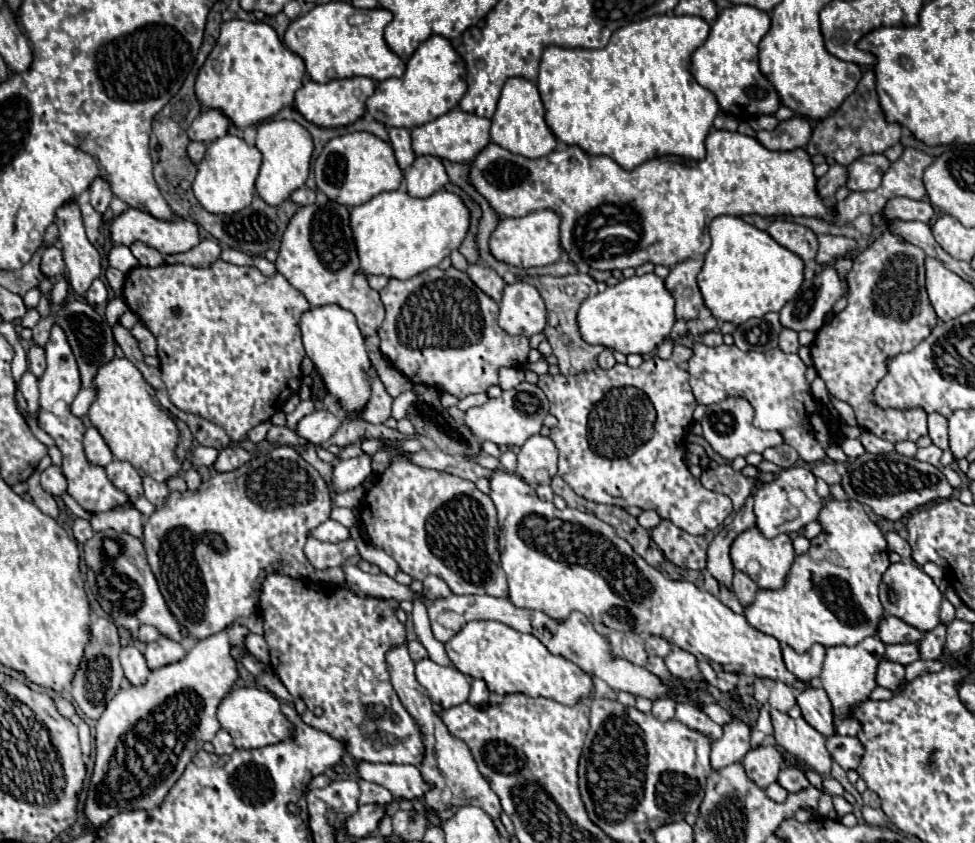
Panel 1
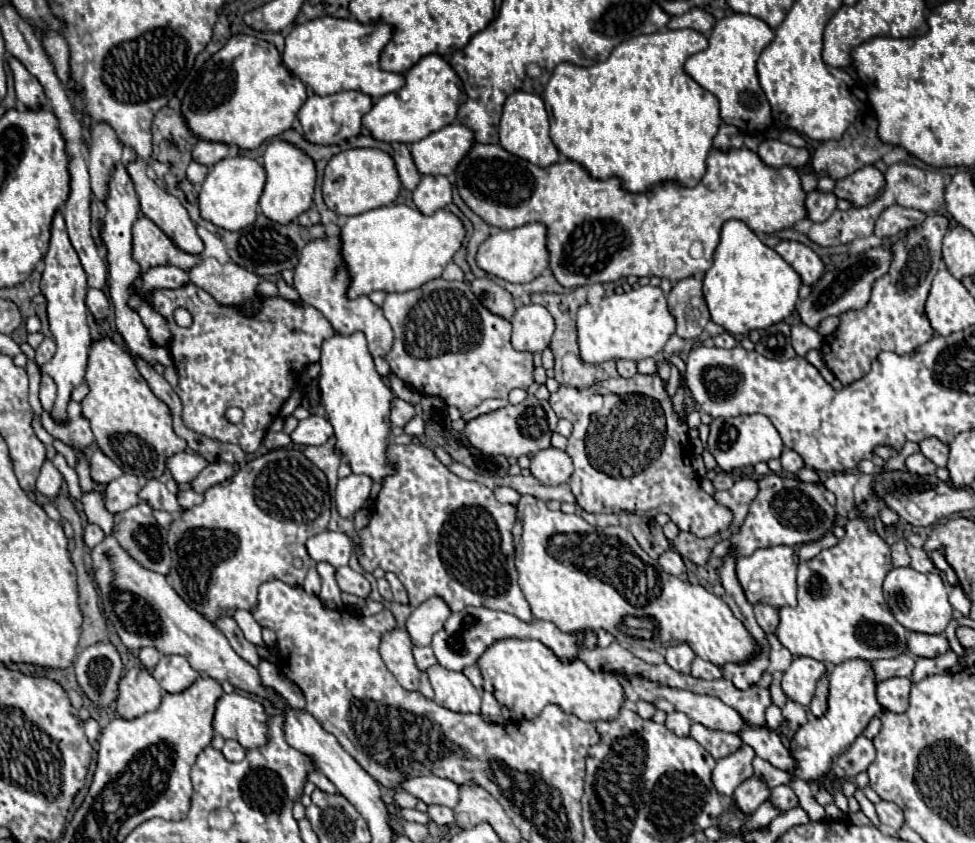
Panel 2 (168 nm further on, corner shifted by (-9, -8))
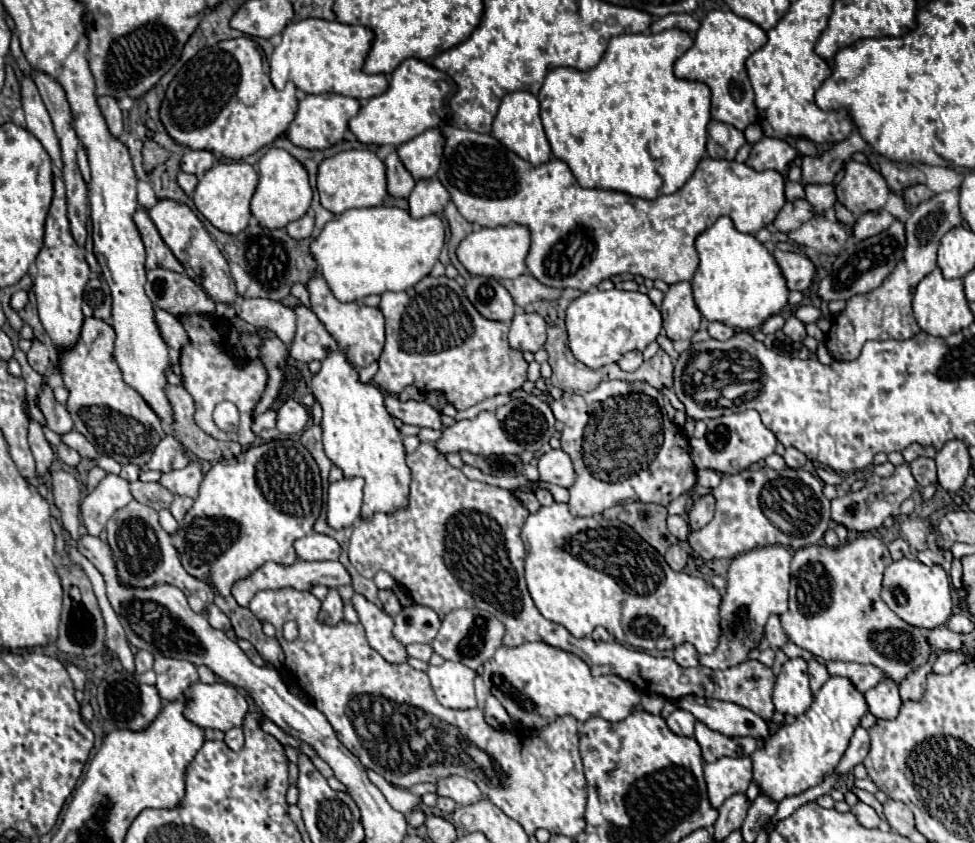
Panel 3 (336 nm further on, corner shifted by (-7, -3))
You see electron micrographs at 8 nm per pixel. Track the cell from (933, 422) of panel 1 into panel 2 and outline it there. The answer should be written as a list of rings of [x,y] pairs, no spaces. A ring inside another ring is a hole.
[[[927,438],[919,446],[921,446],[921,454],[925,454],[937,466],[945,466],[947,464],[947,460],[949,460],[949,446],[943,444],[941,440]]]

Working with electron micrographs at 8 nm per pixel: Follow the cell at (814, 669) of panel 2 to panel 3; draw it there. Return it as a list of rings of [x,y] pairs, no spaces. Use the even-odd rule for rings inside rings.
[[[789,659],[775,681],[773,705],[783,715],[799,717],[813,703],[813,693],[809,687],[807,661],[805,659]]]

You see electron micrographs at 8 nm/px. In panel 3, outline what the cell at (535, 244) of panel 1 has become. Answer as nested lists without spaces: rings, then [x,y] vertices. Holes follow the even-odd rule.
[[[505,225],[469,233],[457,247],[457,259],[471,275],[493,277],[493,279],[515,279],[527,273],[525,267],[527,251],[529,251],[529,231],[521,225]]]

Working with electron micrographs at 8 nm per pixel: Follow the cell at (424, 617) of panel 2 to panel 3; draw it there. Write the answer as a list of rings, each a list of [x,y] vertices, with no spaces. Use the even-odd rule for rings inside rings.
[[[417,605],[401,609],[401,613],[393,621],[395,621],[393,637],[403,645],[431,643],[441,627],[441,621],[433,609]]]

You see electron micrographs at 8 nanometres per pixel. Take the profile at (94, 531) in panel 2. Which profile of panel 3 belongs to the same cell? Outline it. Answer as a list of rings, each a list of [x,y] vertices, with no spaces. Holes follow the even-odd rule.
[[[107,475],[81,503],[81,516],[89,534],[99,536],[109,517],[132,500],[129,483],[119,475]]]

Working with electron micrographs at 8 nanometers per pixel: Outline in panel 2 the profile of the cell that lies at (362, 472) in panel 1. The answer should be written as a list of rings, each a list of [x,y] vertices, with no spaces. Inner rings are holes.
[[[349,474],[347,478],[339,480],[335,492],[335,504],[343,518],[351,516],[365,504],[371,492],[371,484],[373,480],[369,476],[359,476],[359,474]]]

